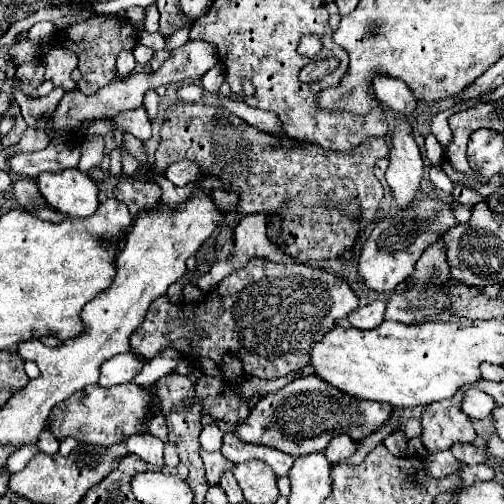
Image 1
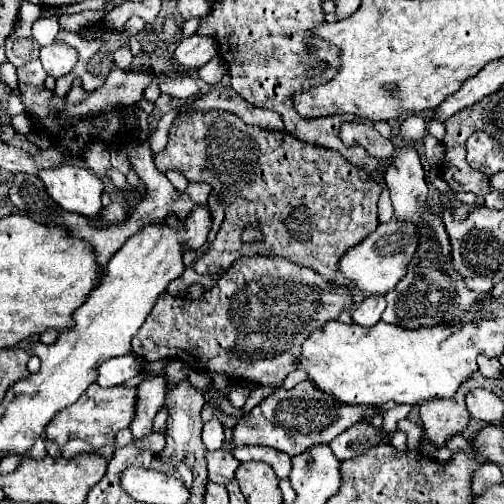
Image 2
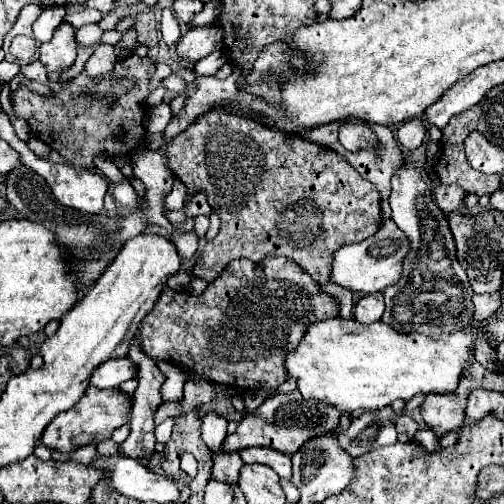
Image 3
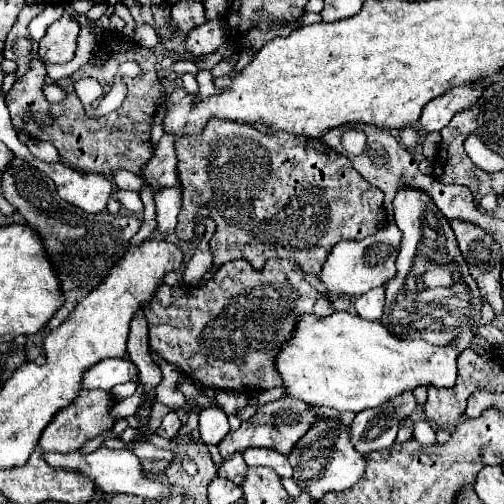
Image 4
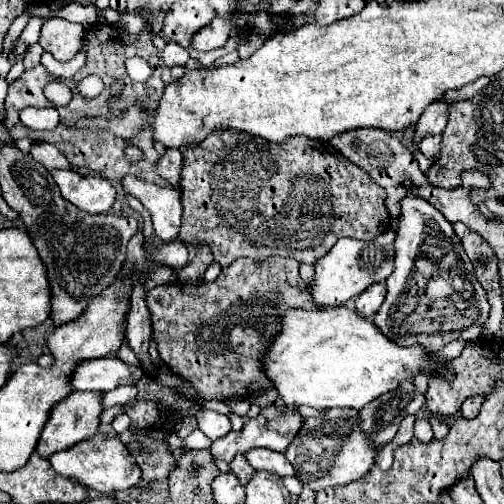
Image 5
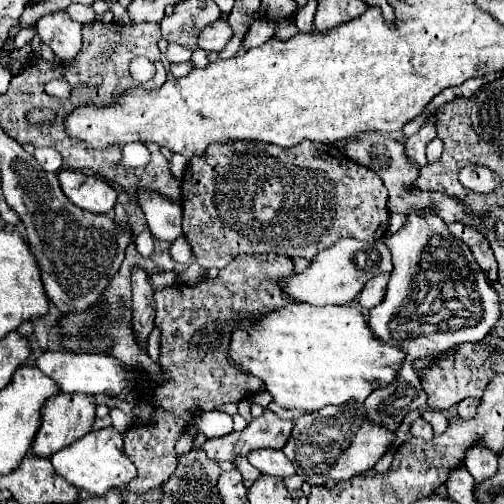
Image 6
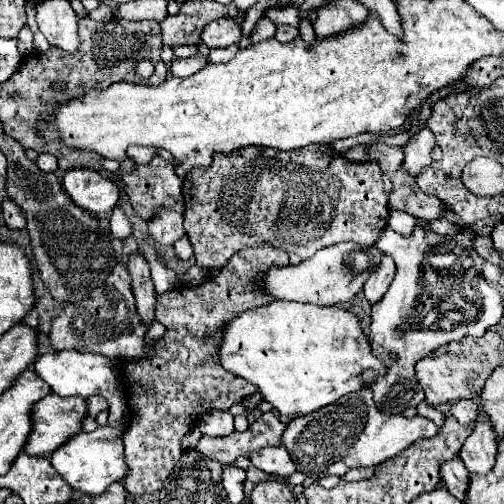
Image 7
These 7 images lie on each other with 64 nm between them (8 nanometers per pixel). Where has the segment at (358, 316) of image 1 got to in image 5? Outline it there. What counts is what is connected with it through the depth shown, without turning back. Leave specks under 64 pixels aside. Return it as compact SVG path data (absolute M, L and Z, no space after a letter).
M382 282L372 284L368 290L364 290L364 292L356 298L356 310L358 310L362 316L372 318L374 312L382 306L384 296L386 296L386 284L382 284Z

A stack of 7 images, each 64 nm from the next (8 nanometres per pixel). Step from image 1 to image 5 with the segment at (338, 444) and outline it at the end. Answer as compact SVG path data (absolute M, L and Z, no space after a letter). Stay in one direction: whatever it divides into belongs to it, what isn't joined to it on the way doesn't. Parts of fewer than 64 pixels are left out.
M404 380L396 390L378 396L360 410L362 428L376 442L386 444L398 432L400 422L408 414L416 414L426 398L412 380Z

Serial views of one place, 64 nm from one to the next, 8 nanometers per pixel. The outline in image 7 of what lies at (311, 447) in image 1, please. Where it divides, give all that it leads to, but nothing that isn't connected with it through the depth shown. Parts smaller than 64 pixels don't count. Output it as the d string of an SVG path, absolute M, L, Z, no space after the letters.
M266 412L254 420L246 432L232 432L226 438L202 436L196 444L196 450L220 464L232 464L238 456L250 456L260 448L278 446L282 442L282 432L284 422L280 422L272 412Z

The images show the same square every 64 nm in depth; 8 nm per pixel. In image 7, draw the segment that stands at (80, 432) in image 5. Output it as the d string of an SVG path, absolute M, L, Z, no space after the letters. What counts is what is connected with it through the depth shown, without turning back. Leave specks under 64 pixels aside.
M48 394L32 406L32 430L24 444L24 452L30 456L50 456L64 440L68 440L68 436L80 432L84 416L84 400L64 400L56 394Z

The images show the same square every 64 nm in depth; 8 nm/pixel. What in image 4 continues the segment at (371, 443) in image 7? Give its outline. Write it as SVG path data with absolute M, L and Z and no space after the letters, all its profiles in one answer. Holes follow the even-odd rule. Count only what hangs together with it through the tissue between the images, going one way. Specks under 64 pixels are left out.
M326 418L312 424L312 428L296 442L288 460L294 468L294 480L300 488L310 492L312 498L320 500L324 492L340 492L356 484L366 472L366 456L358 452L350 442L350 428L338 418ZM420 420L414 424L414 440L420 444L434 444L434 428L428 420Z

